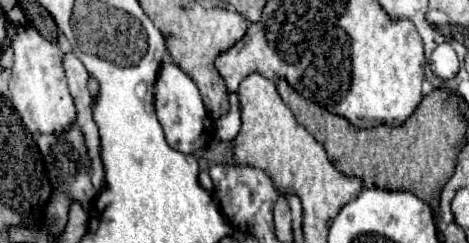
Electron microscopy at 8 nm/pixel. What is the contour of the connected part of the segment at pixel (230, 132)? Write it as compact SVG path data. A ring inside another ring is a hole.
M232 92L230 94L230 109L222 118L215 121L215 137L222 142L230 142L236 138L241 127L241 113L238 108L238 96Z

